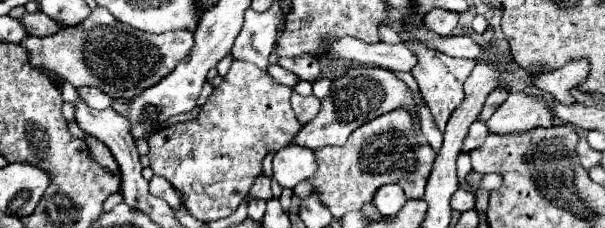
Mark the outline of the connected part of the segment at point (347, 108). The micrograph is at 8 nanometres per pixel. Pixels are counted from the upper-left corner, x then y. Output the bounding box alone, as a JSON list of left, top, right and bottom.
[294,67,416,149]

